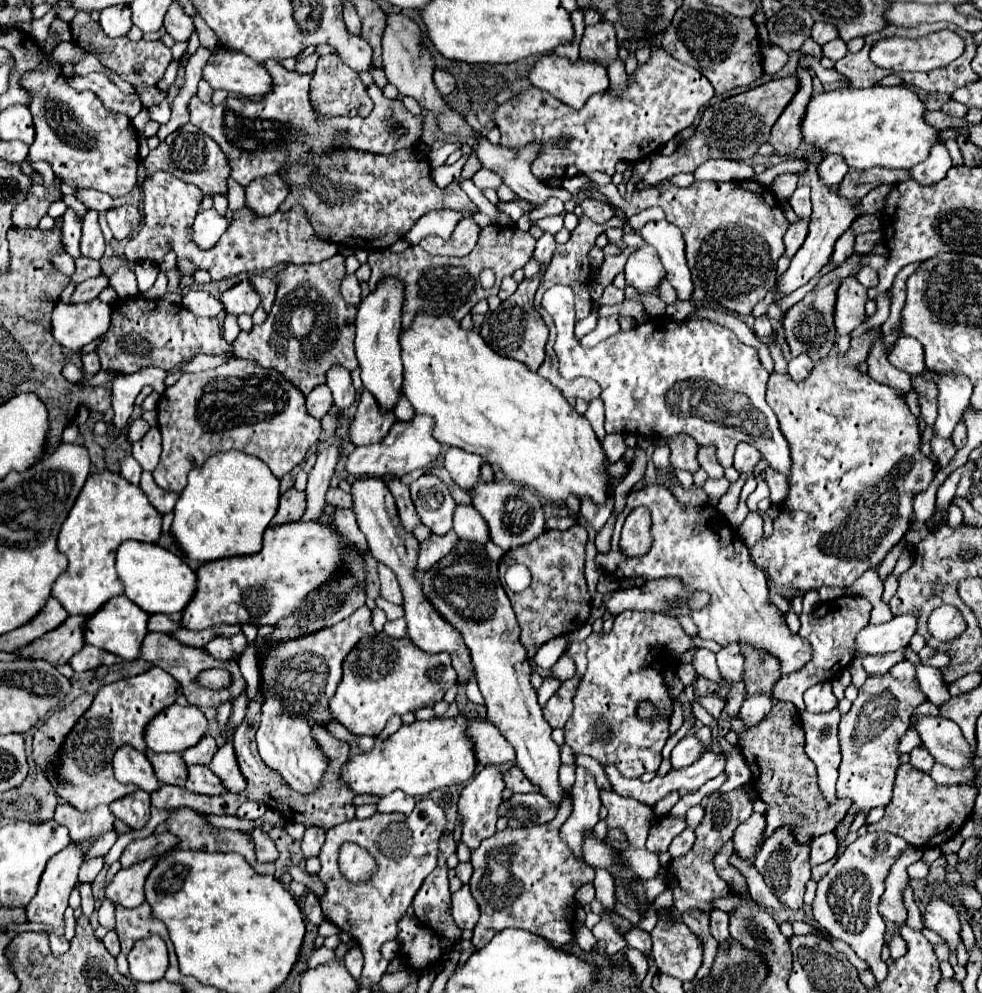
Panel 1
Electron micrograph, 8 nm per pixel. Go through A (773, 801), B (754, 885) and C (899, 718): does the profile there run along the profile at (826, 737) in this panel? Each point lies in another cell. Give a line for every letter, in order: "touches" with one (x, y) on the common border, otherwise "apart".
A: touches (814, 765)
B: apart
C: touches (840, 757)

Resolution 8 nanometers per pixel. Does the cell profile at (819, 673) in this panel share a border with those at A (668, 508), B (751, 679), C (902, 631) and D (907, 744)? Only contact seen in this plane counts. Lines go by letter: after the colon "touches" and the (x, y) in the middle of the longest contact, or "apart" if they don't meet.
A: touches (810, 653)
B: touches (766, 693)
C: touches (855, 638)
D: apart

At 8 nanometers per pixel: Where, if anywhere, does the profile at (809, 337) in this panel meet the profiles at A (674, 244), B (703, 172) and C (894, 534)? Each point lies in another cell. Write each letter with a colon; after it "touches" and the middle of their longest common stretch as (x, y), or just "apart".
A: apart
B: apart
C: touches (824, 357)

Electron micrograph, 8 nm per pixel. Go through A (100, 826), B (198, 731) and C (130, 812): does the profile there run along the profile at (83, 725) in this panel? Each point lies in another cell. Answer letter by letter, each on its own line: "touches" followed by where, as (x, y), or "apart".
A: touches (86, 810)
B: touches (151, 719)
C: touches (124, 796)

